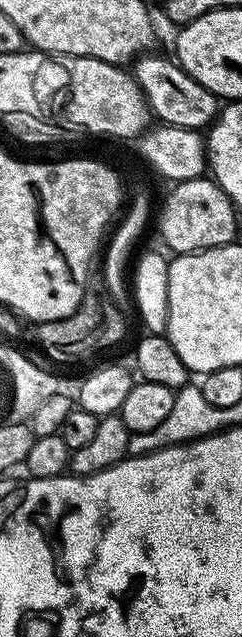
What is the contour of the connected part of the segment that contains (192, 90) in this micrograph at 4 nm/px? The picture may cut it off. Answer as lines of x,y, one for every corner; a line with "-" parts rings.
154,54
140,55
132,63
134,80
140,85
153,118
167,127
183,127
193,131
209,128
217,119
220,110
218,96
204,89
204,85
200,85
200,81
196,81
187,71
179,67
173,58
165,59
162,55

